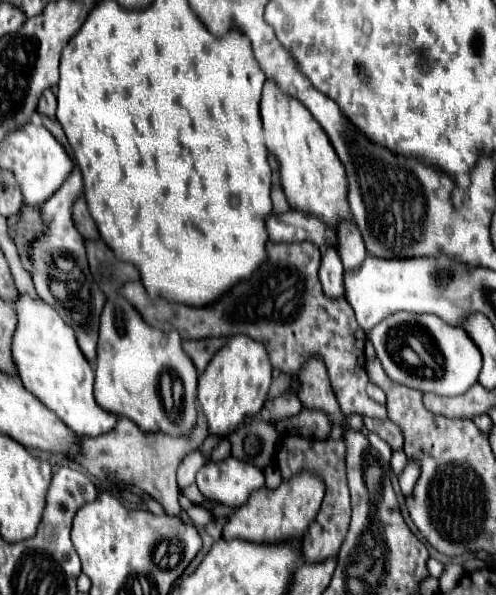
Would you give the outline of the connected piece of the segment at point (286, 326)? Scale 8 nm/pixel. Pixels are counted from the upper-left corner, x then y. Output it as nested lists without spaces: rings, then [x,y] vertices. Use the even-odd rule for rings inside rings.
[[[267,243],[267,255],[269,259],[253,273],[249,281],[239,283],[229,293],[225,293],[219,301],[215,301],[209,307],[185,307],[177,303],[167,303],[163,299],[157,299],[155,305],[147,297],[145,287],[139,281],[131,281],[123,285],[123,291],[119,295],[127,299],[143,317],[143,321],[163,333],[177,331],[181,339],[207,339],[207,337],[231,337],[231,335],[247,335],[259,343],[265,345],[269,353],[269,361],[273,367],[281,369],[283,373],[295,375],[303,363],[311,355],[319,355],[325,361],[325,367],[331,377],[331,387],[337,397],[337,403],[343,411],[343,415],[361,413],[375,419],[387,419],[385,405],[375,403],[365,393],[365,333],[357,325],[355,315],[351,311],[351,305],[345,299],[329,299],[321,291],[321,283],[317,277],[319,263],[321,263],[321,251],[315,247],[315,243]]]

